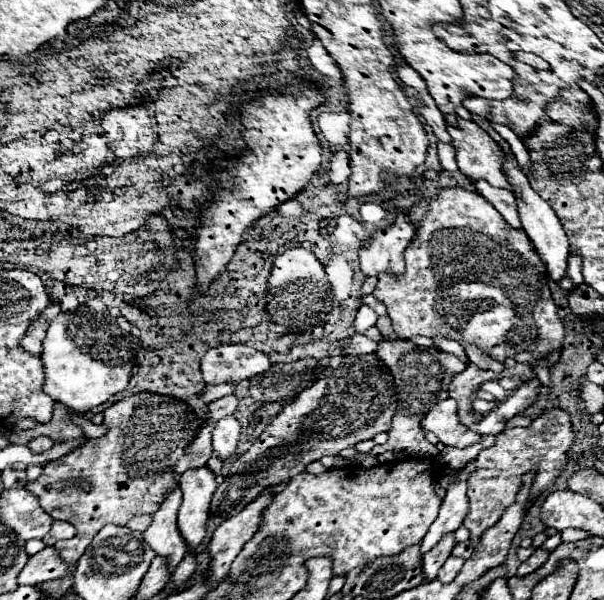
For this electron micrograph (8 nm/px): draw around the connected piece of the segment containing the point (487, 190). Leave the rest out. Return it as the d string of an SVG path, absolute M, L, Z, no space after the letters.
M471 180L471 184L475 186L475 190L485 198L489 200L495 210L515 228L521 228L521 220L519 220L519 214L517 214L517 204L515 204L515 198L513 198L513 192L511 190L505 190L505 188L493 188L489 182L485 180Z

